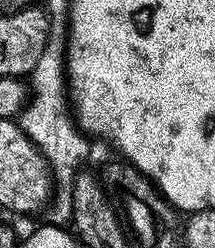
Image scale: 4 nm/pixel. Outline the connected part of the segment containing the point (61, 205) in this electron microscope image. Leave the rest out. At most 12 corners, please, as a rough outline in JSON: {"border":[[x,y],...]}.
{"border":[[49,38],[18,124],[52,168],[51,222],[72,217],[92,147],[66,86],[66,43]]}

